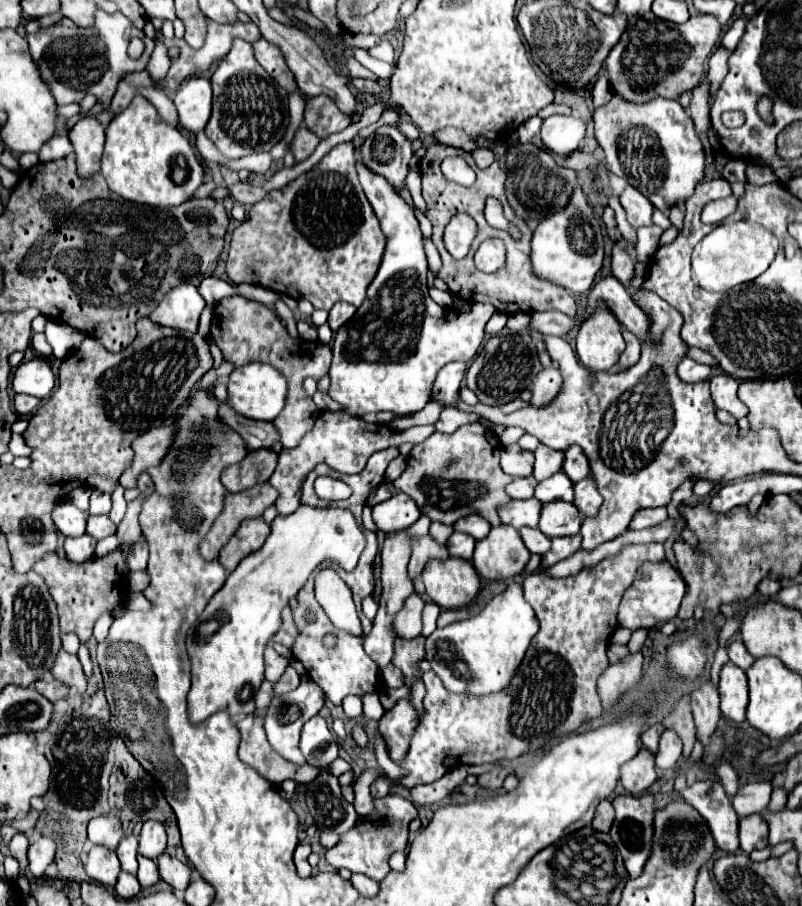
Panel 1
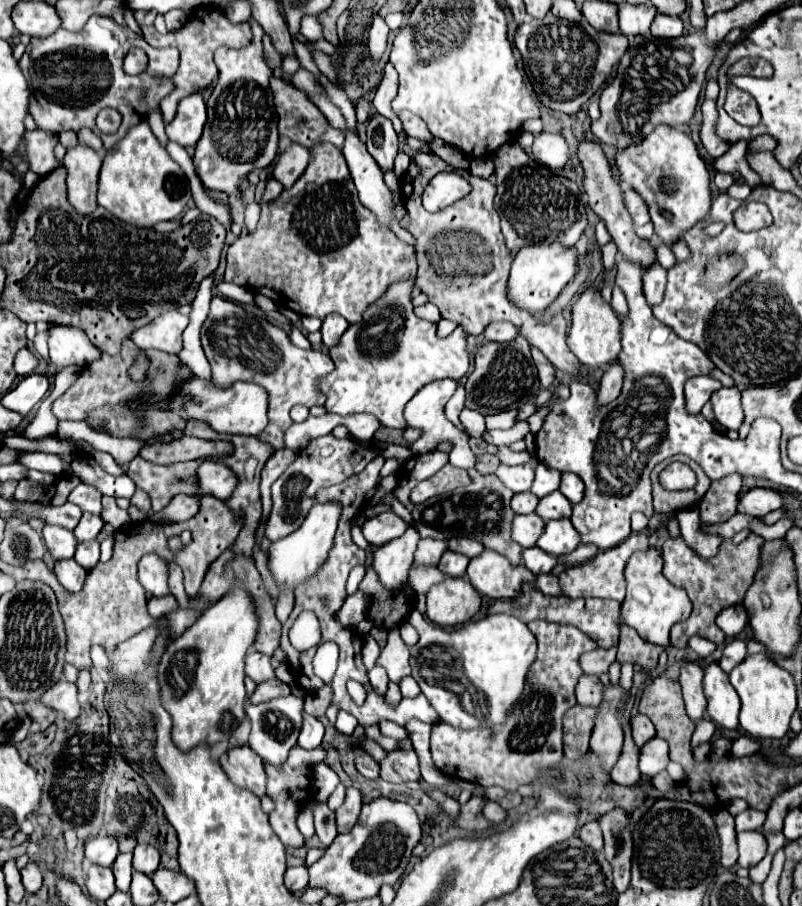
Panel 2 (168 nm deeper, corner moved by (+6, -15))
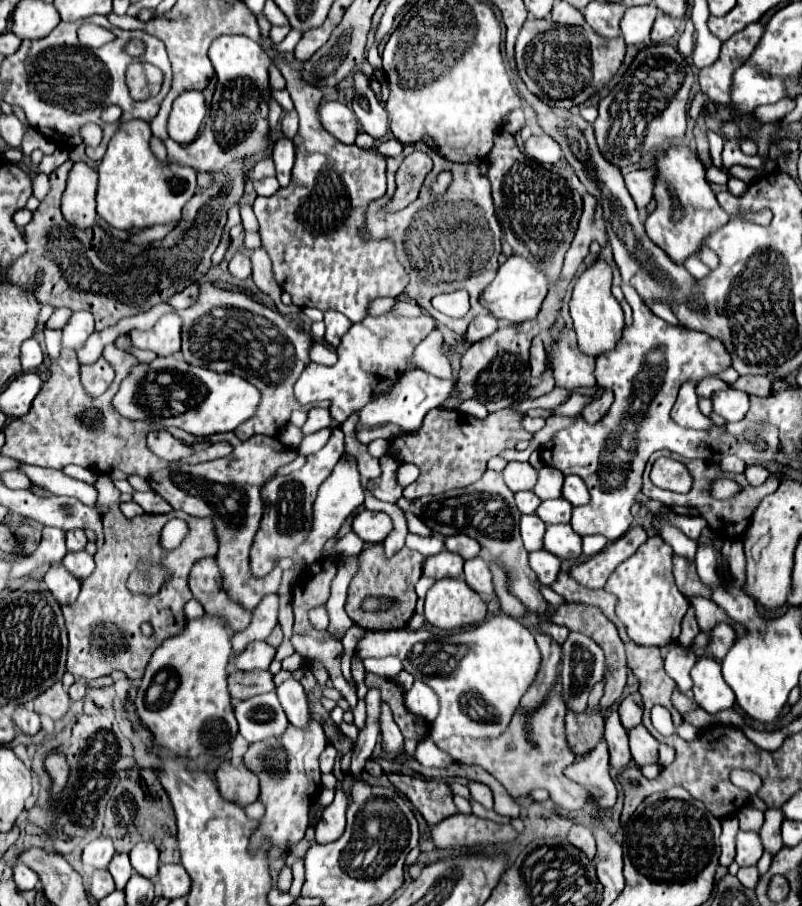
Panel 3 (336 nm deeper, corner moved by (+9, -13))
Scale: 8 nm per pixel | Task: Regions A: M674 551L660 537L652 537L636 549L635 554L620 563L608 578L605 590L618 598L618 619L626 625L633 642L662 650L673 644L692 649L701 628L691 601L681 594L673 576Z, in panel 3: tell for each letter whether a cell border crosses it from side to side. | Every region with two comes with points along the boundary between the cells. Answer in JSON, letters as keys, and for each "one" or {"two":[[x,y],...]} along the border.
{"A":{"two":[[690,605],[681,619],[680,632],[676,643]]}}

